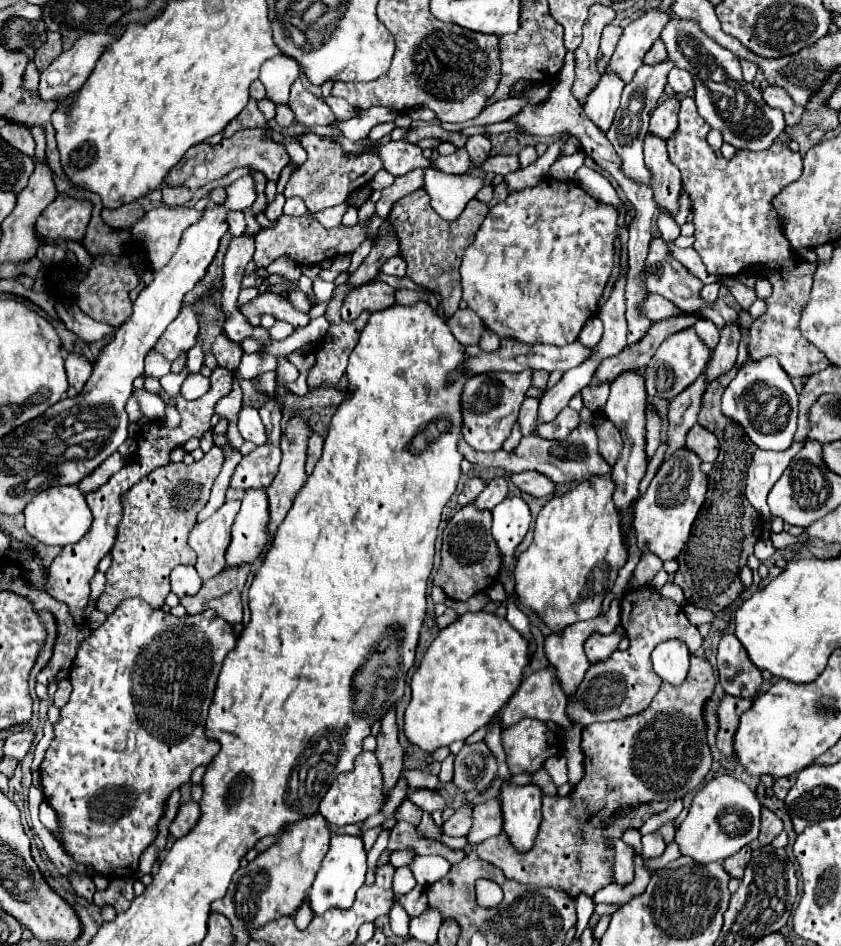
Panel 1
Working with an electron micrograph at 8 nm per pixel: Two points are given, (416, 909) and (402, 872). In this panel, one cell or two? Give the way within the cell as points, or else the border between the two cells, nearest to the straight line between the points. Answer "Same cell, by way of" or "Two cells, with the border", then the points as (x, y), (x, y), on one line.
Two cells, with the border (394, 896), (406, 895), (407, 893), (409, 893), (409, 891), (412, 891), (416, 886), (418, 886)

